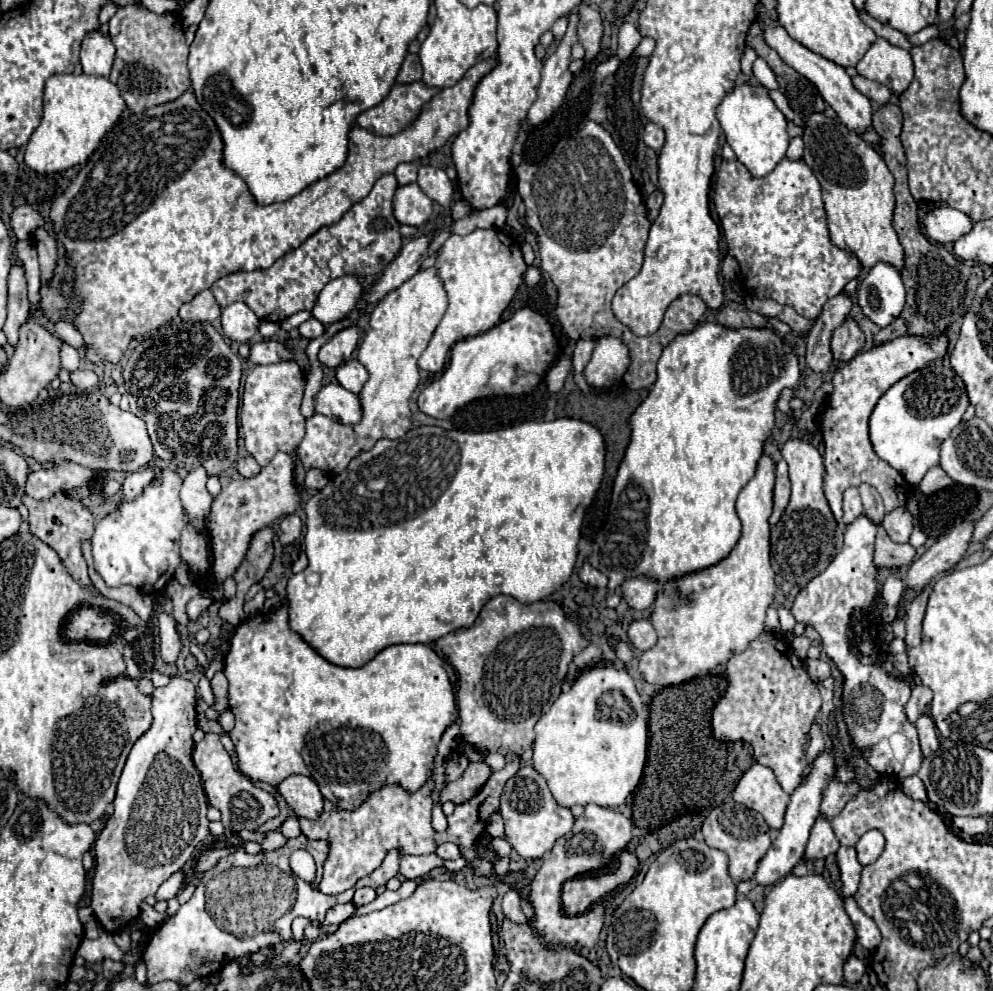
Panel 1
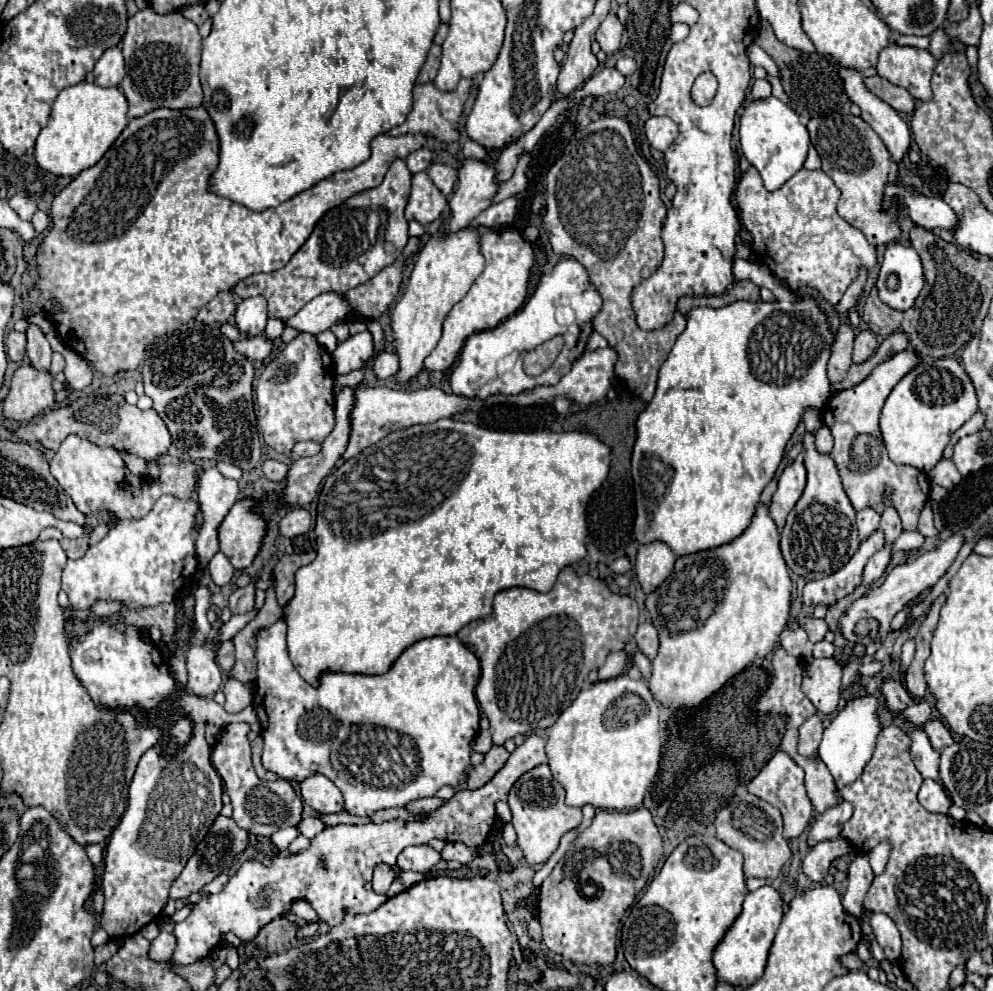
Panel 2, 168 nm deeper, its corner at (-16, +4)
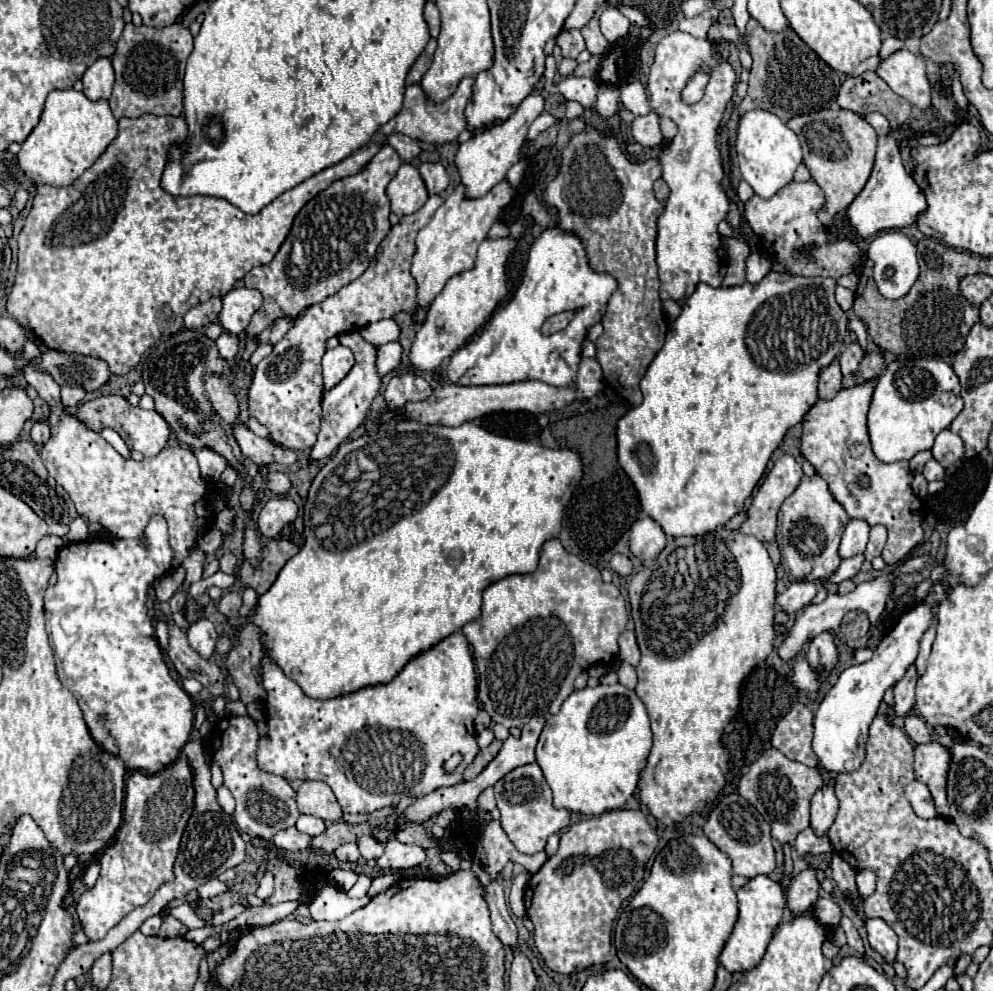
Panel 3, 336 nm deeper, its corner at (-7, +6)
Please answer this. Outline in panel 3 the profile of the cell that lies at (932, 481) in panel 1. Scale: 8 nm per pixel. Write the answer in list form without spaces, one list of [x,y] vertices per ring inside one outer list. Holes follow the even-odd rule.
[[[929,460],[929,462],[925,464],[925,468],[923,468],[923,476],[925,476],[929,482],[943,478],[943,474],[945,474],[945,468],[943,468],[939,462],[935,462],[935,460]]]

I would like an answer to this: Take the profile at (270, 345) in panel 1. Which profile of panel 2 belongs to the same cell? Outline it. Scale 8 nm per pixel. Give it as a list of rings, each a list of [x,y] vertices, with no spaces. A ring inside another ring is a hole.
[[[254,336],[254,338],[248,338],[248,340],[242,340],[242,342],[234,342],[236,350],[242,352],[246,358],[250,360],[266,360],[272,352],[272,340],[268,340],[266,336]]]

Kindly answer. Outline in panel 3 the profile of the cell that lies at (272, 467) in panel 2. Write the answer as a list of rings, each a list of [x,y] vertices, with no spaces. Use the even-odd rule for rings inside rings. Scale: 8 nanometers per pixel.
[[[269,472],[267,488],[277,496],[285,496],[291,490],[291,482],[283,472]]]

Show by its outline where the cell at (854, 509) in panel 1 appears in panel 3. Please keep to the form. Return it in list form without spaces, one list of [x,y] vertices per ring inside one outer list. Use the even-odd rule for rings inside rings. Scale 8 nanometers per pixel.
[[[849,520],[843,538],[841,538],[841,546],[839,546],[839,556],[841,558],[851,558],[857,556],[865,550],[865,544],[869,540],[869,526],[865,520]]]

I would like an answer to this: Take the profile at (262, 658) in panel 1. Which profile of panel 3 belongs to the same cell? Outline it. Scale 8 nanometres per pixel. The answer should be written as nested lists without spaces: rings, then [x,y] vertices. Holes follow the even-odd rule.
[[[463,632],[447,636],[431,650],[413,658],[389,684],[369,686],[333,700],[313,700],[305,696],[303,690],[267,656],[263,656],[263,684],[267,690],[265,710],[269,734],[259,740],[259,768],[287,780],[321,780],[329,784],[343,812],[349,814],[367,814],[385,806],[395,808],[405,796],[423,798],[441,786],[455,786],[463,782],[465,768],[479,752],[473,728],[473,720],[479,712],[477,674]],[[419,742],[425,750],[423,772],[419,772]],[[455,752],[463,754],[463,762],[453,774],[447,774],[443,762]]]

